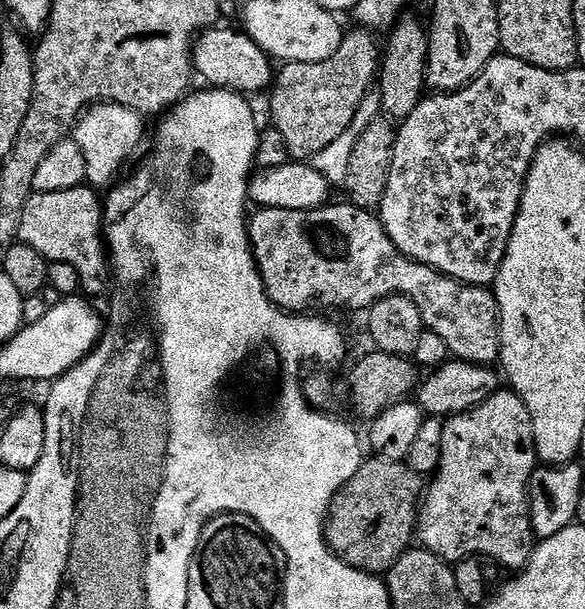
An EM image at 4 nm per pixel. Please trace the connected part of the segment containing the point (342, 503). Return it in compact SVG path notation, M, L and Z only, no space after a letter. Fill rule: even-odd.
M376 456L370 459L370 462L369 459L362 461L359 470L331 500L329 513L325 515L324 533L325 543L336 558L343 560L351 568L381 576L404 556L414 541L417 511L427 482L405 462L392 462Z

